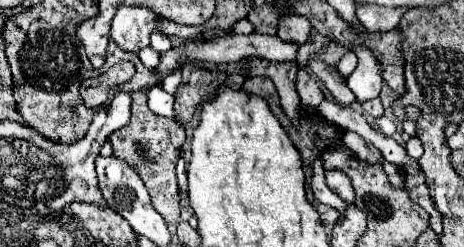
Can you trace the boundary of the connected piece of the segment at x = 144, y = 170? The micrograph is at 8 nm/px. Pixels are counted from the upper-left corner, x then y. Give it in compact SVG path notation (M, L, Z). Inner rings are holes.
M144 90L132 92L132 118L126 126L122 126L118 132L112 132L112 146L114 156L126 160L144 180L148 194L152 198L154 208L158 214L166 220L166 224L176 224L180 218L180 194L178 194L178 178L176 178L176 160L178 160L178 148L184 144L184 126L178 124L174 118L164 118L148 108L148 98Z

